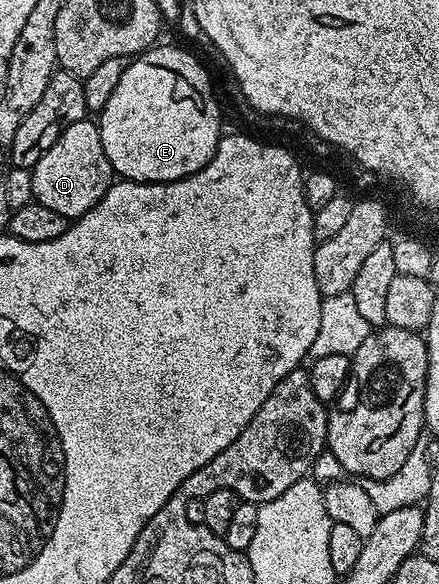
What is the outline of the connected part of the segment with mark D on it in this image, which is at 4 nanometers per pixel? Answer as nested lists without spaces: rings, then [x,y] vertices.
[[[91,120],[69,124],[69,128],[65,128],[65,132],[61,132],[61,136],[57,136],[54,144],[44,152],[41,160],[37,160],[31,170],[31,179],[34,201],[45,204],[45,208],[53,208],[53,212],[61,212],[61,216],[69,220],[89,212],[89,208],[96,206],[113,185],[113,171],[101,144],[98,125]]]

